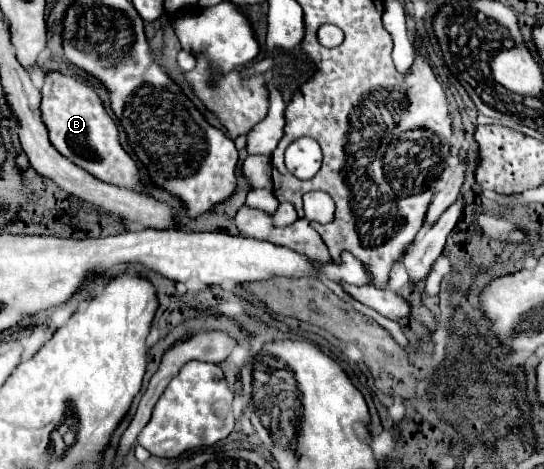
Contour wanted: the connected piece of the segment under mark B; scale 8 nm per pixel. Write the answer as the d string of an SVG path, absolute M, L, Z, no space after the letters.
M47 71L41 95L41 117L47 125L49 141L59 153L63 153L63 157L73 161L81 169L87 169L87 173L105 183L141 191L137 177L139 167L135 159L131 159L131 155L121 147L117 123L107 115L103 101L91 87L63 73Z

